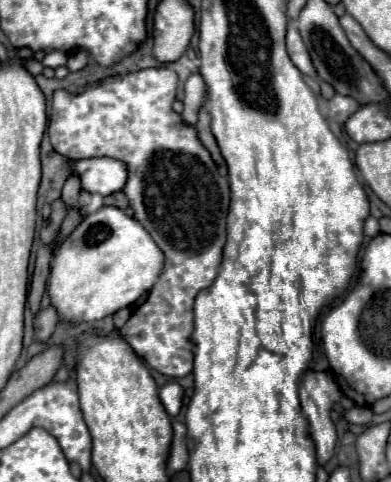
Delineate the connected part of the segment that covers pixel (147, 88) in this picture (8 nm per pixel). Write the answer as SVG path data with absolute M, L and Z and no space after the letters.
M165 66L129 72L123 76L109 76L107 80L85 88L85 92L77 96L65 90L57 90L53 96L53 108L47 128L53 148L71 160L109 156L129 166L129 178L123 192L131 202L135 220L145 226L145 230L165 254L165 264L159 280L149 290L147 300L131 314L131 318L119 332L139 358L143 358L153 370L169 378L181 378L191 374L193 370L193 300L199 290L213 284L219 272L229 208L229 182L217 180L217 166L199 142L195 128L183 124L181 116L173 112L171 104L175 100L175 94L177 74Z

